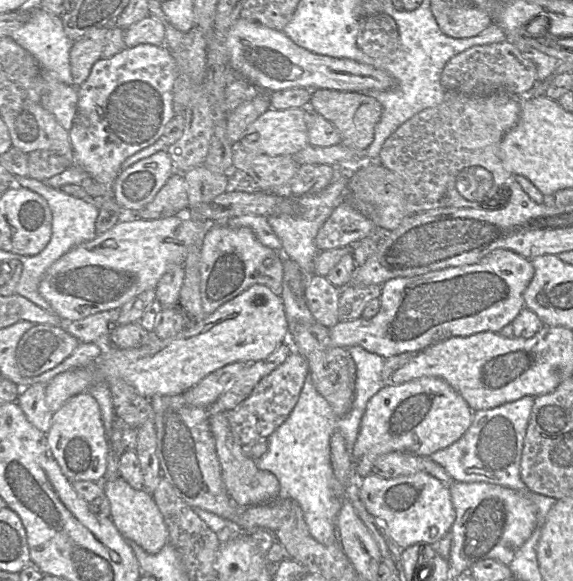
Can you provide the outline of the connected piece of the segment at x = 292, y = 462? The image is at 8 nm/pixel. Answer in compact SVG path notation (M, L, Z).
M361 346L347 349L356 364L354 398L348 413L338 417L327 400L316 390L308 373L294 409L284 423L267 437L267 452L255 459L255 465L259 469L273 473L278 479L278 498L290 498L298 502L311 536L325 546L339 543L337 516L343 500L348 500L331 465L331 436L335 431L340 432L348 451L352 453L367 404L385 386L381 375L385 358Z

